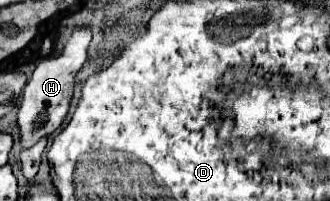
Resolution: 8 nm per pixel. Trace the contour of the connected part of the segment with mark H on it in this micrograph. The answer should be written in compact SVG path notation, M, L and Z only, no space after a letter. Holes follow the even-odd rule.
M77 28L73 32L73 36L69 38L65 50L61 52L61 56L53 58L53 60L43 60L31 74L31 78L27 80L25 88L23 88L23 100L17 112L17 130L19 130L19 140L21 140L21 148L27 150L31 148L31 144L37 144L39 138L53 134L65 120L67 112L69 112L69 102L73 98L73 84L75 84L75 74L79 72L79 68L85 64L87 60L87 46L91 42L91 30L89 28ZM47 112L49 120L43 128L33 130L33 120L41 114Z

